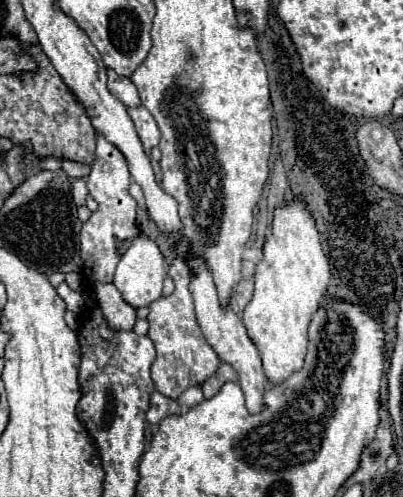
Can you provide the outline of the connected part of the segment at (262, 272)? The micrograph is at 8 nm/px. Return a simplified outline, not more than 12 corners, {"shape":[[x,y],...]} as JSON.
{"shape":[[303,201],[275,211],[243,309],[263,371],[301,369],[331,271]]}

